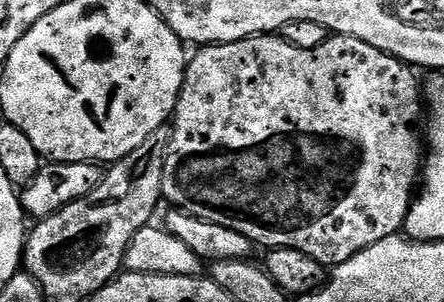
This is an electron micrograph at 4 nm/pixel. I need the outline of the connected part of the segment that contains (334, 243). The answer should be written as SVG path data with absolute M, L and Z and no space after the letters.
M260 34L257 38L216 42L213 46L195 49L187 61L184 84L172 115L162 197L167 203L170 201L171 207L200 216L200 220L212 220L212 224L224 224L224 228L248 236L248 240L259 247L296 248L327 268L344 264L364 252L364 248L395 237L406 225L424 166L424 134L420 129L424 122L424 94L417 76L405 62L380 52L380 48L372 48L372 44L364 44L364 40L341 36L327 37L326 42L316 48L296 48L296 44L281 36Z

